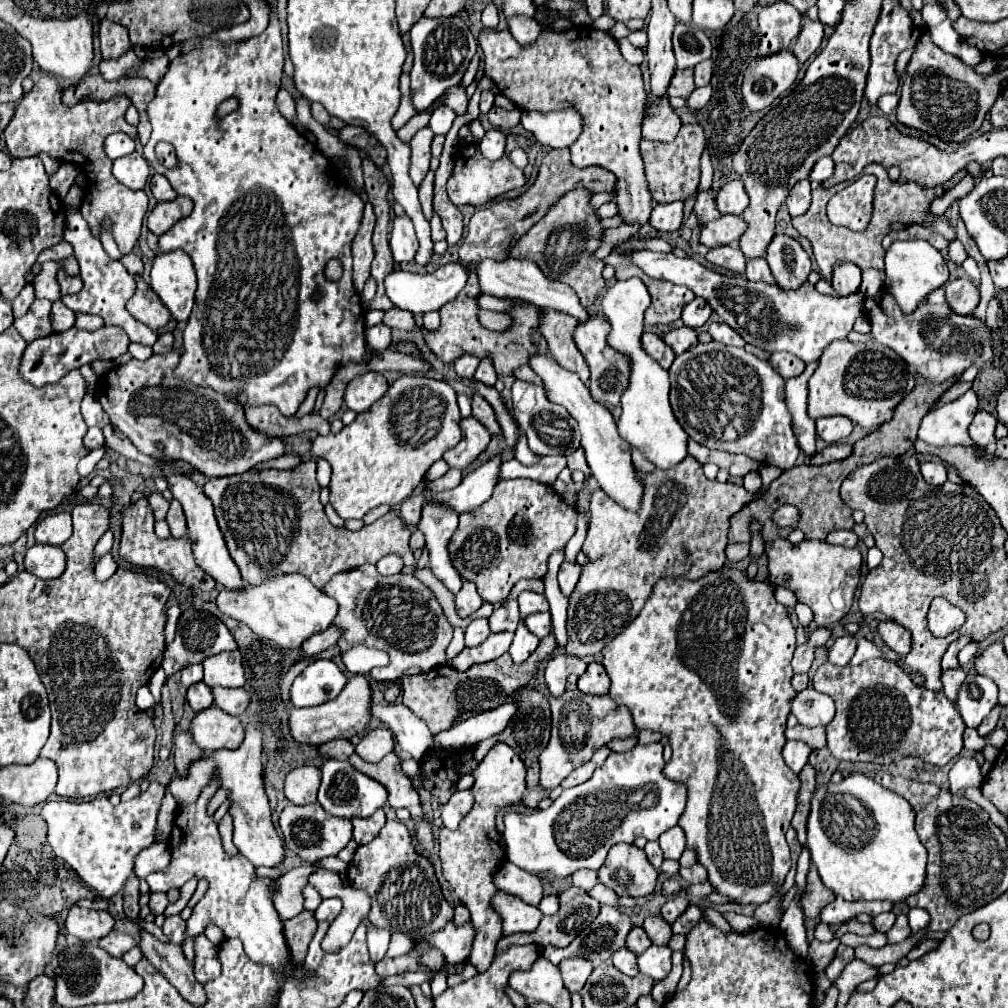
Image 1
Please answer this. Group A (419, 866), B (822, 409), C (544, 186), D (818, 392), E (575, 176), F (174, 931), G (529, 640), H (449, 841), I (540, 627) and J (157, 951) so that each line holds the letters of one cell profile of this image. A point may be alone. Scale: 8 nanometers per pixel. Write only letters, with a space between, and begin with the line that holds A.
A
B D
C E
F
G
H
I
J

